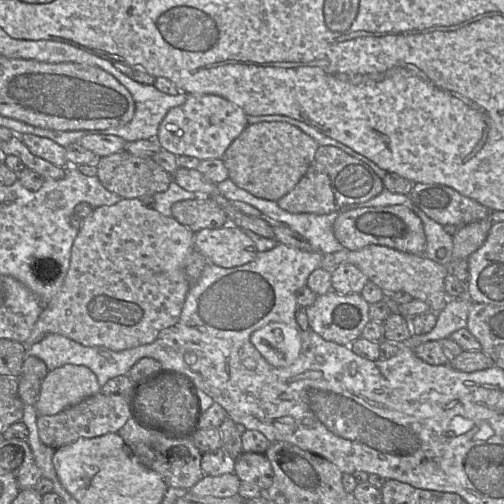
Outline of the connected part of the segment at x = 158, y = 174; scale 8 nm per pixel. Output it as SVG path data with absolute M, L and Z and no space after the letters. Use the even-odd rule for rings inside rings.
M126 151L97 158L97 177L103 186L122 198L141 198L164 192L173 181L151 157L138 157Z

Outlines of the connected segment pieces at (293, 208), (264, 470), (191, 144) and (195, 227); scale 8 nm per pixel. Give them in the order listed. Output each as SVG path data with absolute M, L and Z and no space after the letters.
M321 146L305 175L286 195L277 200L278 206L293 214L329 214L343 206L361 203L378 196L384 190L382 179L369 165L334 146Z
M243 452L235 459L234 470L240 481L256 484L262 491L273 483L273 469L264 454Z
M188 94L186 101L171 108L162 120L156 140L176 156L201 160L222 159L229 145L248 126L248 115L227 99L213 94Z
M197 196L192 200L176 202L171 211L175 220L194 233L229 224L226 213L211 197Z

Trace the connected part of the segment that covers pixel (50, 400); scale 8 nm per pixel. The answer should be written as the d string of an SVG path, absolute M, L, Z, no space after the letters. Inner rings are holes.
M67 364L42 380L35 405L39 415L55 415L101 392L95 373L87 366Z

